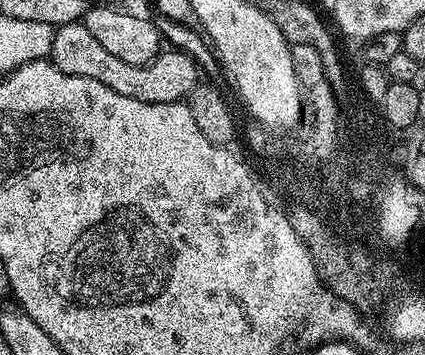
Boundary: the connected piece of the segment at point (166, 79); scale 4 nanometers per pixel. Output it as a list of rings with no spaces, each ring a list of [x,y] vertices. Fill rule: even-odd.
[[[80,21],[59,26],[53,32],[50,60],[52,64],[58,67],[58,71],[62,71],[66,75],[78,75],[86,79],[94,79],[98,83],[110,87],[110,91],[118,91],[118,95],[126,95],[130,99],[142,99],[142,103],[174,104],[183,102],[198,84],[196,65],[186,54],[164,51],[148,65],[126,63],[123,59],[117,59],[115,55],[110,55],[110,51],[104,50],[98,44],[98,39],[94,39],[94,35],[90,35],[90,31],[86,31],[86,27]]]

